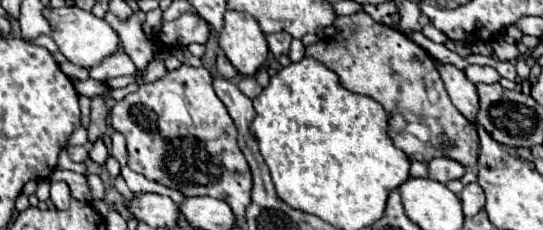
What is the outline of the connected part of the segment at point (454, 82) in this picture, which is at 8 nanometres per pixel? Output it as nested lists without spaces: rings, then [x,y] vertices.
[[[432,59],[442,81],[444,87],[454,103],[454,107],[472,123],[476,123],[476,111],[478,111],[478,93],[474,83],[470,83],[464,75],[462,69],[454,67],[454,65],[444,65],[438,59]]]

